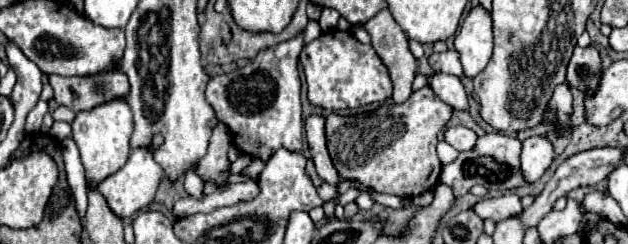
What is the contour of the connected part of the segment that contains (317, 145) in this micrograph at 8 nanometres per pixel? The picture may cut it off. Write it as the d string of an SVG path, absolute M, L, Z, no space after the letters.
M311 114L305 118L305 132L307 132L307 142L309 142L309 150L317 168L317 174L329 182L329 184L339 184L339 174L331 164L331 158L327 154L327 146L325 146L325 118Z

